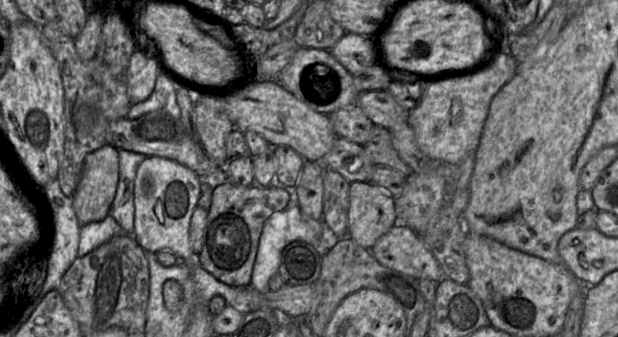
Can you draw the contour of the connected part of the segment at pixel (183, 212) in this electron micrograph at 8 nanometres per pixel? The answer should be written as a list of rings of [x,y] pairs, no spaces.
[[[146,157],[138,166],[134,182],[134,238],[144,249],[157,253],[172,252],[176,256],[189,258],[192,249],[189,241],[190,220],[200,197],[200,181],[198,175],[177,161],[159,157]]]

